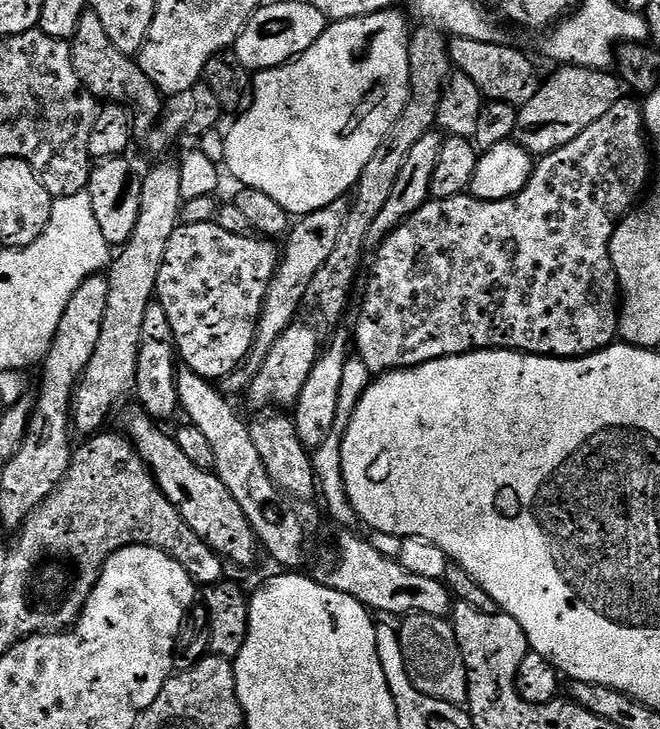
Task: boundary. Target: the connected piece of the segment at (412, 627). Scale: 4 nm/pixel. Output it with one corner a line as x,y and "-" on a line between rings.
426,613
405,615
399,622
400,645
412,685
430,698
457,706
467,705
468,671
451,623
445,618

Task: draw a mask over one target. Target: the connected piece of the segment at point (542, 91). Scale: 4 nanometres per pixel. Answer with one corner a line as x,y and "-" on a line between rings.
560,66
549,80
518,111
515,143
521,144
533,157
549,156
554,150
564,148
566,142
574,142
586,126
598,122
614,102
622,98
621,81
611,71
598,68
573,68

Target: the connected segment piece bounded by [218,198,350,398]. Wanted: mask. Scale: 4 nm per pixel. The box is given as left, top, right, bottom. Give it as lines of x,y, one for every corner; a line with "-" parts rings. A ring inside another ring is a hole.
341,198
330,202
322,210
314,210
310,214
299,217
291,225
286,237
288,245
282,248
282,259
276,268
276,273
270,286
268,294
264,299
264,306
260,311
259,326
256,327
256,341
252,344
251,351
244,363
240,364
235,370
223,380
219,381
218,387
221,392
229,397
236,398
236,395
247,393
252,384
252,379
262,370
274,342
286,334
286,330
291,324
297,323
300,307
306,304
306,297
310,290
310,282
314,282
314,274
326,266
330,254
334,251
334,246
338,246
338,238
342,235
342,228
346,226
348,209
350,207
347,199

